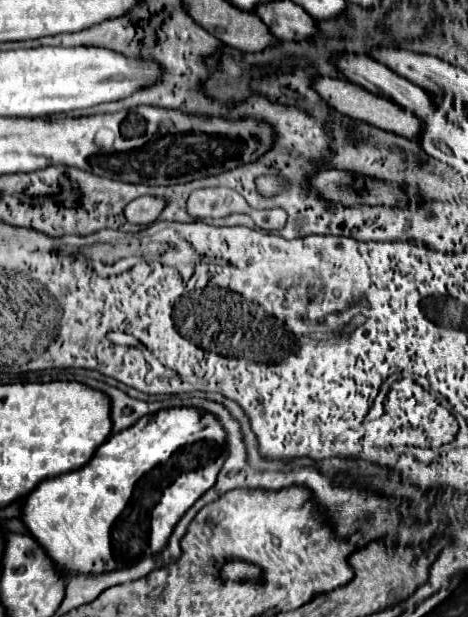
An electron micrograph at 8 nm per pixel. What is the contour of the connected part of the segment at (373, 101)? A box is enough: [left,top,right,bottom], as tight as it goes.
[314,78,422,140]

